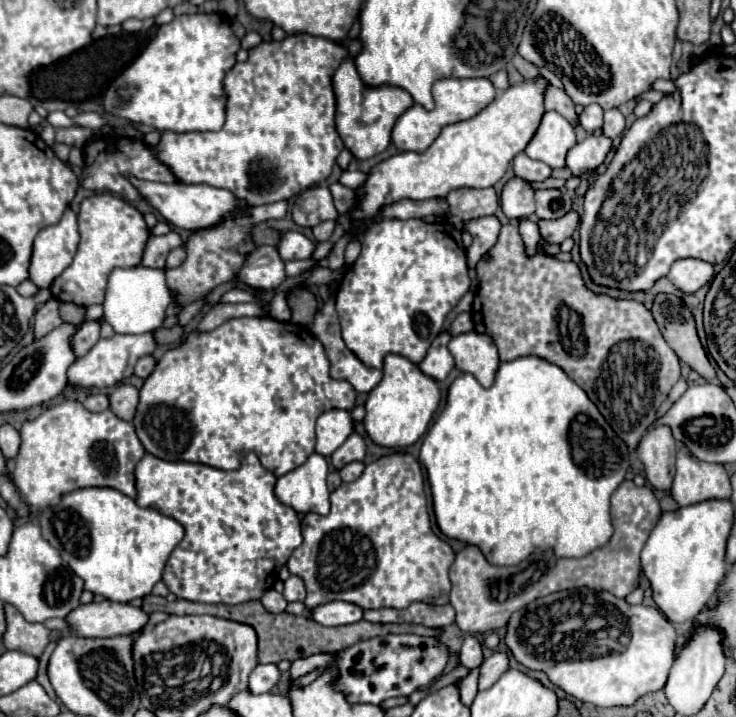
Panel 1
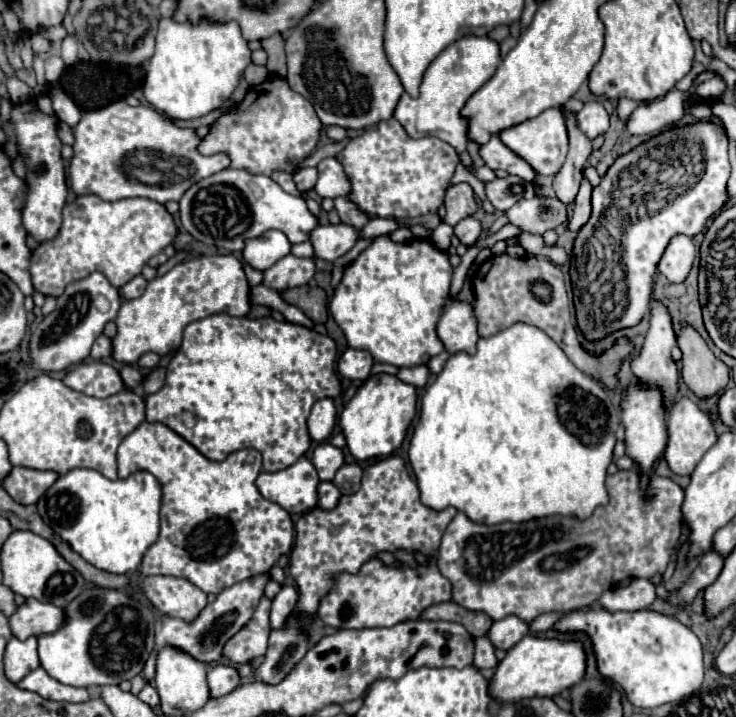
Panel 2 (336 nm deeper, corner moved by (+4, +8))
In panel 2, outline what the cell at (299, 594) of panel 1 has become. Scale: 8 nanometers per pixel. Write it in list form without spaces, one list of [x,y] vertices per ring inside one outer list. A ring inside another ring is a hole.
[[[282,586],[278,596],[272,600],[272,612],[270,612],[270,622],[272,630],[282,630],[296,610],[298,604],[298,592],[292,586]]]

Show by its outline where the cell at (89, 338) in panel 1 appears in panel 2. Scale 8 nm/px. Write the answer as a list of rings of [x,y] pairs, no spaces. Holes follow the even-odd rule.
[[[98,336],[94,346],[92,346],[92,358],[94,360],[102,360],[102,358],[108,358],[112,356],[112,340],[108,336]]]

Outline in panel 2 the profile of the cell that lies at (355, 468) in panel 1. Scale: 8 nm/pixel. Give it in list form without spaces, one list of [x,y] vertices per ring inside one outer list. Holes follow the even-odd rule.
[[[344,464],[336,472],[332,484],[336,484],[336,488],[340,488],[342,494],[352,494],[352,492],[358,492],[360,478],[362,478],[362,468],[358,464]]]

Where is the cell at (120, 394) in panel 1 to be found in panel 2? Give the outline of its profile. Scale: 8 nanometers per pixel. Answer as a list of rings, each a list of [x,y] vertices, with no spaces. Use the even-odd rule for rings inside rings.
[[[126,364],[126,366],[120,370],[120,376],[122,376],[124,384],[130,386],[130,388],[134,388],[134,386],[138,386],[138,384],[142,382],[142,374],[140,374],[140,370],[138,370],[136,366],[130,366],[130,364]]]

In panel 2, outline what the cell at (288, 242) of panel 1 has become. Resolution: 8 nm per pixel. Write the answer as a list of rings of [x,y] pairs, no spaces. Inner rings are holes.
[[[342,222],[336,226],[318,226],[310,234],[314,254],[328,262],[334,262],[336,258],[344,256],[358,240],[360,240],[360,230]]]

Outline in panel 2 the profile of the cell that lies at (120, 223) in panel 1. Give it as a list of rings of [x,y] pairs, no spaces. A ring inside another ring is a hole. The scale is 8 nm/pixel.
[[[94,194],[78,196],[64,206],[62,226],[56,238],[42,242],[32,252],[30,276],[34,290],[58,298],[70,282],[82,280],[92,272],[102,272],[114,288],[122,288],[142,272],[152,256],[170,246],[174,236],[176,224],[164,204],[156,204],[148,198],[106,202]]]

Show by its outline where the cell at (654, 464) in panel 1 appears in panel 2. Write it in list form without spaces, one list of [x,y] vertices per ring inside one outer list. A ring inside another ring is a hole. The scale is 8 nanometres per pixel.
[[[652,298],[650,300],[650,328],[648,328],[648,334],[644,338],[644,344],[640,348],[640,352],[634,356],[632,360],[632,372],[644,382],[644,384],[652,384],[652,386],[660,386],[662,388],[662,394],[664,394],[664,402],[666,406],[670,408],[672,406],[672,396],[678,388],[678,368],[670,356],[670,350],[672,346],[676,344],[676,334],[674,334],[674,328],[672,328],[672,316],[668,312],[668,308]]]

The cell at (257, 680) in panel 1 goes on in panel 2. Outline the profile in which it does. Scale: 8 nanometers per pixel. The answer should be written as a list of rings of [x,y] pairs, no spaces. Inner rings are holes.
[[[216,664],[214,668],[210,668],[206,680],[208,680],[208,688],[210,688],[210,698],[226,696],[240,684],[240,676],[238,676],[236,668],[232,668],[228,664]]]

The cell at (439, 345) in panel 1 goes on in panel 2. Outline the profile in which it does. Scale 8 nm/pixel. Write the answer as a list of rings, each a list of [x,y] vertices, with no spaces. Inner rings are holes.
[[[412,366],[412,368],[400,368],[398,380],[404,384],[412,384],[414,388],[424,388],[428,382],[428,368],[426,366]]]

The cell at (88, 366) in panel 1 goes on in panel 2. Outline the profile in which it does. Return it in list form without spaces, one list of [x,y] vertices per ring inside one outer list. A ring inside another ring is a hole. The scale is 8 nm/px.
[[[234,254],[190,256],[176,264],[164,276],[148,282],[146,292],[136,300],[124,300],[116,316],[118,334],[112,340],[114,358],[124,364],[136,364],[146,352],[170,354],[180,348],[184,328],[200,318],[224,312],[230,316],[248,316],[250,312],[250,284],[244,276],[240,258]]]

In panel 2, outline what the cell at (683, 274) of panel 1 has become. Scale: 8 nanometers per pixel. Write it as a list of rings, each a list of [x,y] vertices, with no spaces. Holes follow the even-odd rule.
[[[676,234],[658,262],[660,274],[664,274],[670,282],[682,282],[692,268],[694,254],[696,250],[694,250],[692,238],[684,234]]]

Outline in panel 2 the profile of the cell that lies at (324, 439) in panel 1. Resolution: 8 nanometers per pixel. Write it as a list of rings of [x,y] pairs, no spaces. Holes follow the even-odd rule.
[[[322,398],[312,406],[308,416],[308,432],[314,442],[324,442],[336,424],[336,406],[332,398]]]

